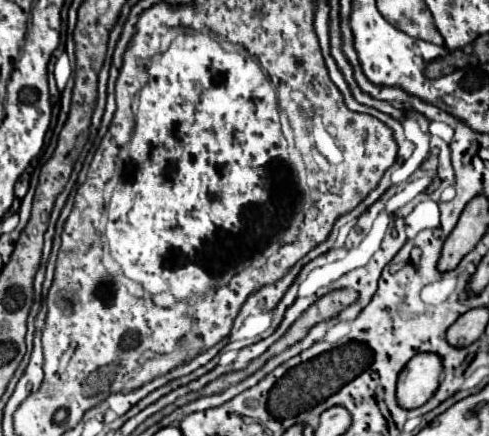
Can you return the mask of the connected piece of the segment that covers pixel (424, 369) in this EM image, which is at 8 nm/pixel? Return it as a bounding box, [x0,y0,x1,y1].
[397,355,441,409]

